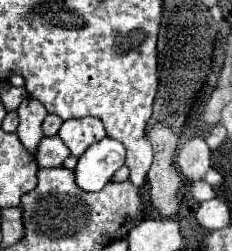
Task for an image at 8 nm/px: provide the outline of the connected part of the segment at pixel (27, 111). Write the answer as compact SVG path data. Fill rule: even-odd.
M26 97L20 107L18 107L18 115L20 115L20 125L18 125L18 137L20 143L24 145L24 149L30 155L36 155L40 139L42 135L42 121L46 117L46 109L40 101L34 101L32 97Z

